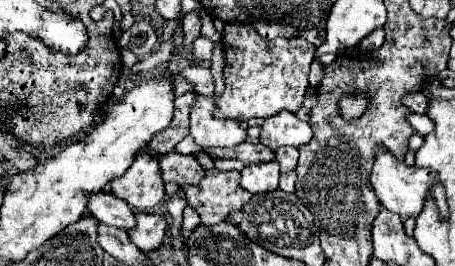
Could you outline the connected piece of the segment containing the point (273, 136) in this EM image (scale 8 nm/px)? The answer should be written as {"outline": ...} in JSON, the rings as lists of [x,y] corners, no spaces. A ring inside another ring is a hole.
{"outline":[[[278,112],[262,124],[260,142],[272,150],[280,146],[306,144],[312,138],[312,128],[306,122],[300,122],[292,112]]]}

